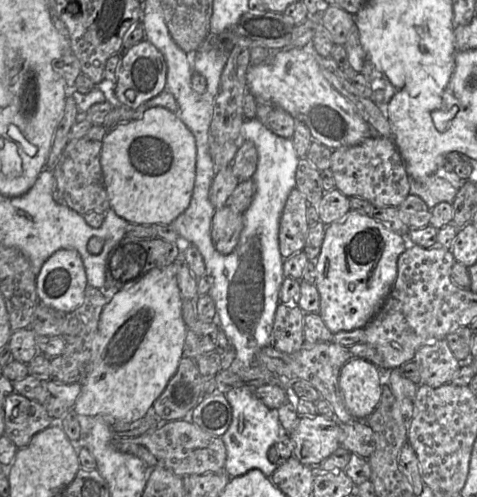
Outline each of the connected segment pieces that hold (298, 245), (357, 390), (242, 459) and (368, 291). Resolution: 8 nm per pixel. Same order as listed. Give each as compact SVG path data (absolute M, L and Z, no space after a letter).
M294 188L285 203L279 223L279 250L284 259L303 250L309 230L307 222L308 203Z
M352 358L341 368L339 387L349 413L358 420L366 420L378 405L385 373L362 358Z
M238 387L225 392L225 397L231 406L232 419L221 439L226 448L224 470L230 477L241 476L253 468L259 469L266 477L270 477L280 465L271 463L267 459L267 452L282 437L282 427L276 416L276 410L271 410L264 405L255 396L254 389Z
M350 210L344 218L326 226L320 253L314 261L316 270L314 285L320 296L319 315L333 334L365 328L377 315L396 281L398 258L407 247L407 238L361 212Z

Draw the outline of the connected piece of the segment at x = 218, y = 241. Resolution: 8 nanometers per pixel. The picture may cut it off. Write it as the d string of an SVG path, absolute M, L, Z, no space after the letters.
M227 205L216 209L211 224L215 249L223 255L230 254L239 242L243 226L243 213L235 212Z

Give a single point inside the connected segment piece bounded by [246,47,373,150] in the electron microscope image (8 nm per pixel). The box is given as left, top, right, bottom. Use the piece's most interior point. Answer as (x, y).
(292, 79)

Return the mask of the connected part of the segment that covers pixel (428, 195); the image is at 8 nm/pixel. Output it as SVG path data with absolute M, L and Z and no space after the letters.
M437 175L422 182L416 182L409 177L409 184L410 195L420 197L431 210L441 202L452 205L458 191L449 181Z

